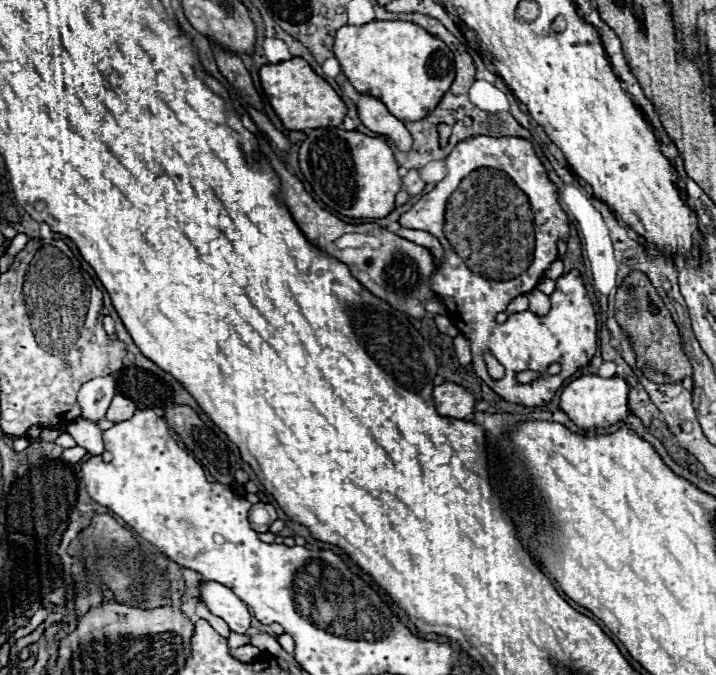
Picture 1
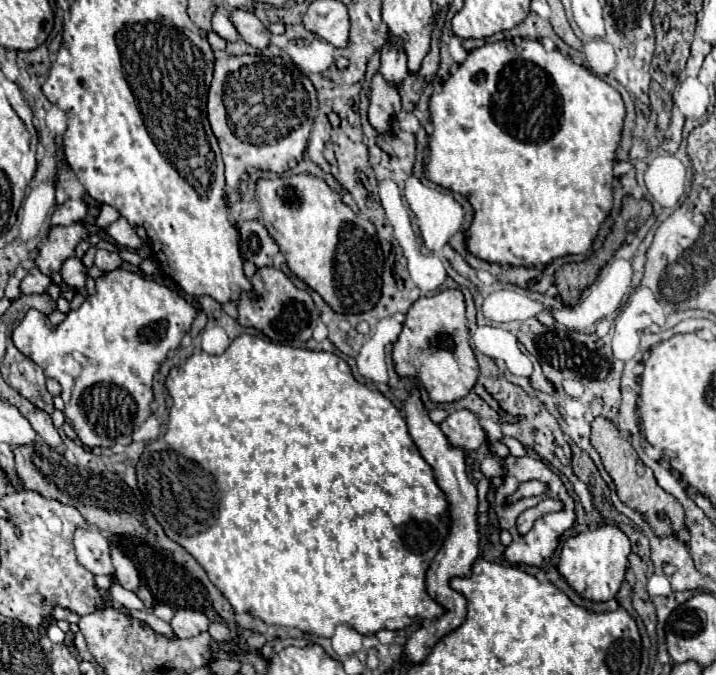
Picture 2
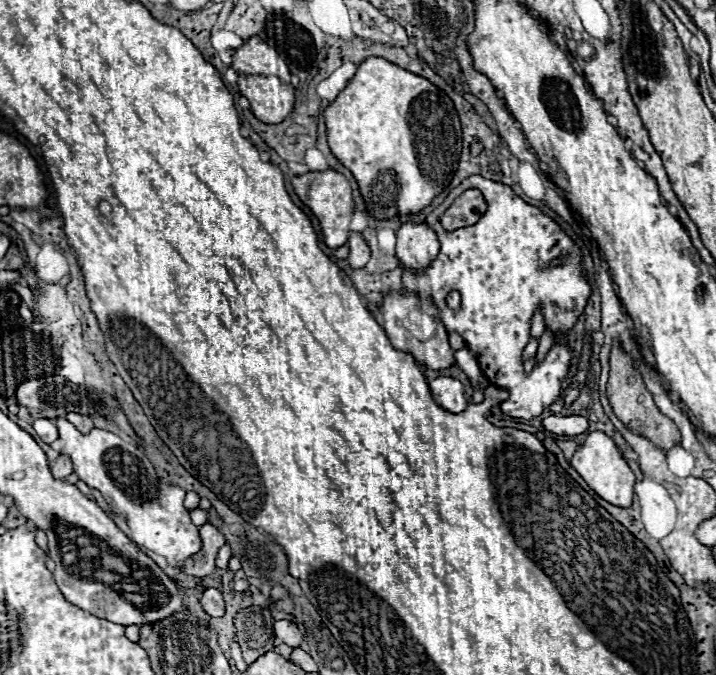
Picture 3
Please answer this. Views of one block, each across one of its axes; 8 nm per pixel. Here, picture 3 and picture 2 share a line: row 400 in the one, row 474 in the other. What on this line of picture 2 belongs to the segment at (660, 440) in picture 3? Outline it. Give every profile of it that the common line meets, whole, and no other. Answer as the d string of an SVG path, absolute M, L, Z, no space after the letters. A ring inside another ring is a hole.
M598 416L592 422L590 442L596 448L596 452L600 454L606 472L612 476L612 480L614 480L614 484L618 488L620 500L624 504L628 504L630 508L642 512L646 516L648 524L652 526L654 534L658 534L658 536L678 534L678 528L684 526L684 508L682 508L682 504L672 494L668 494L666 490L662 490L658 486L652 470L642 464L642 460L638 458L634 446L630 444L630 440L624 438L624 436L620 436L620 432L616 430L616 426L608 418Z

